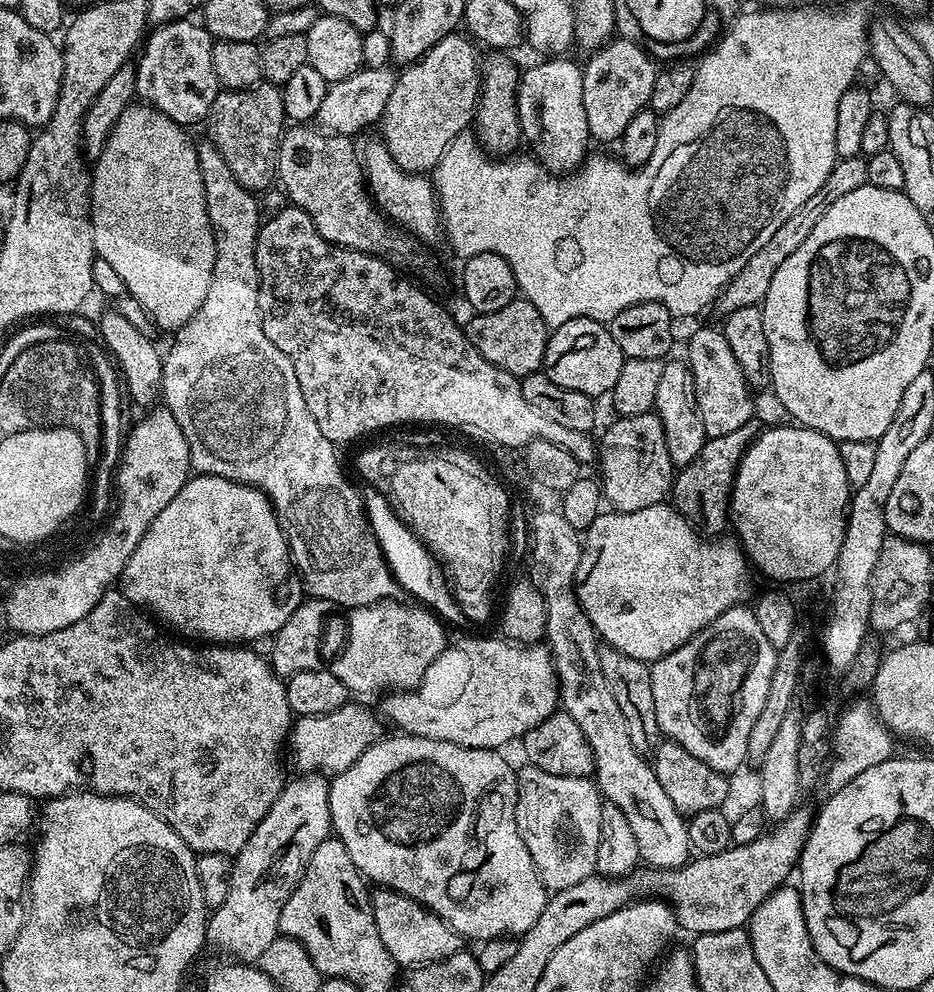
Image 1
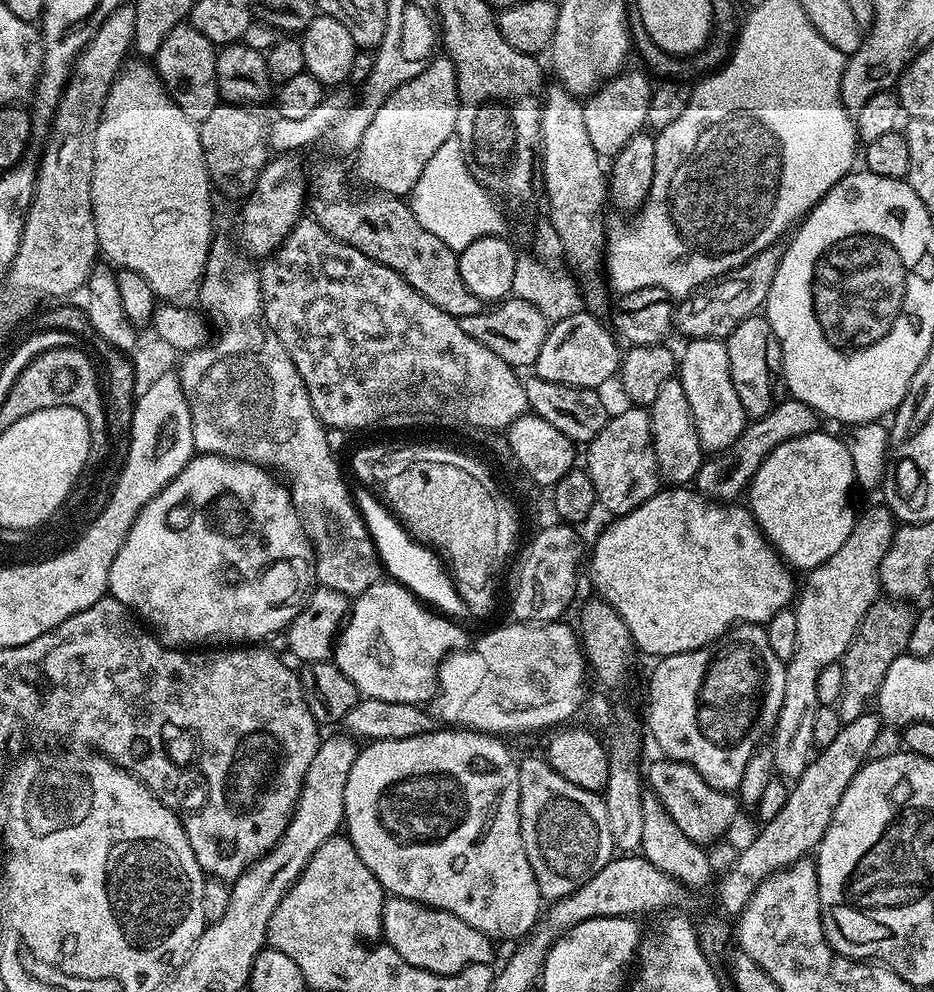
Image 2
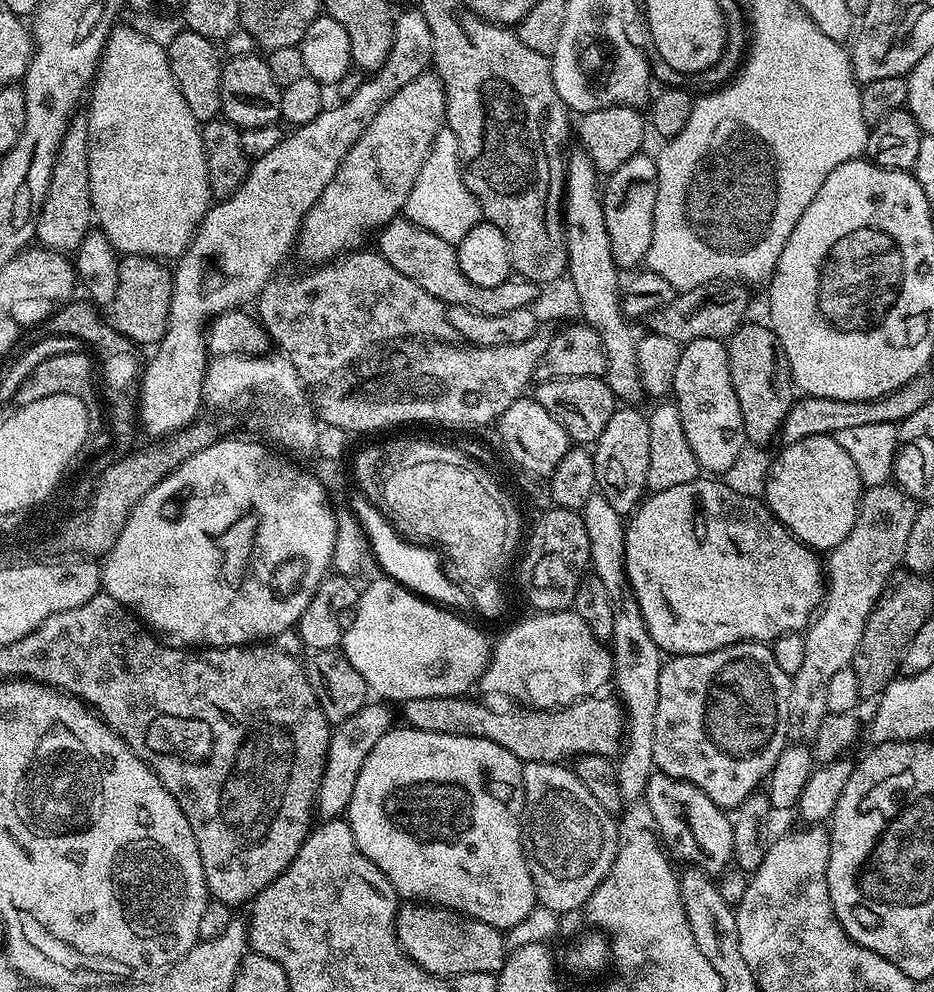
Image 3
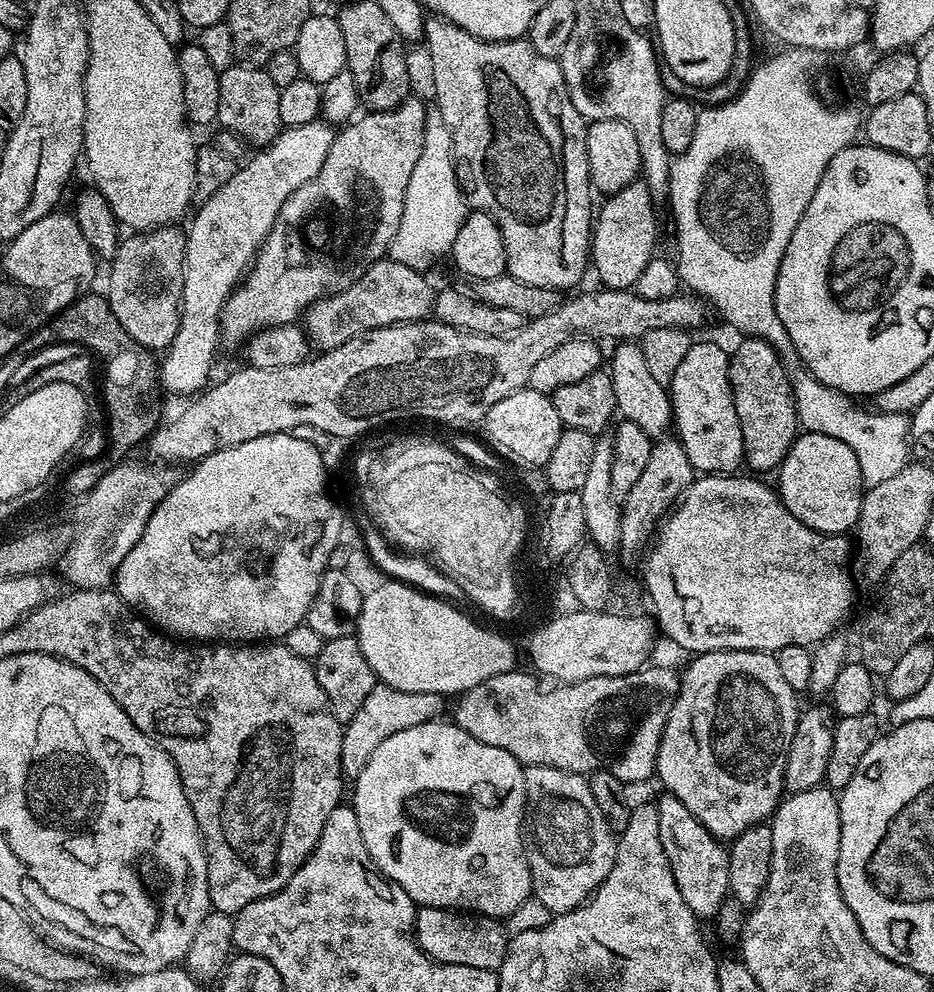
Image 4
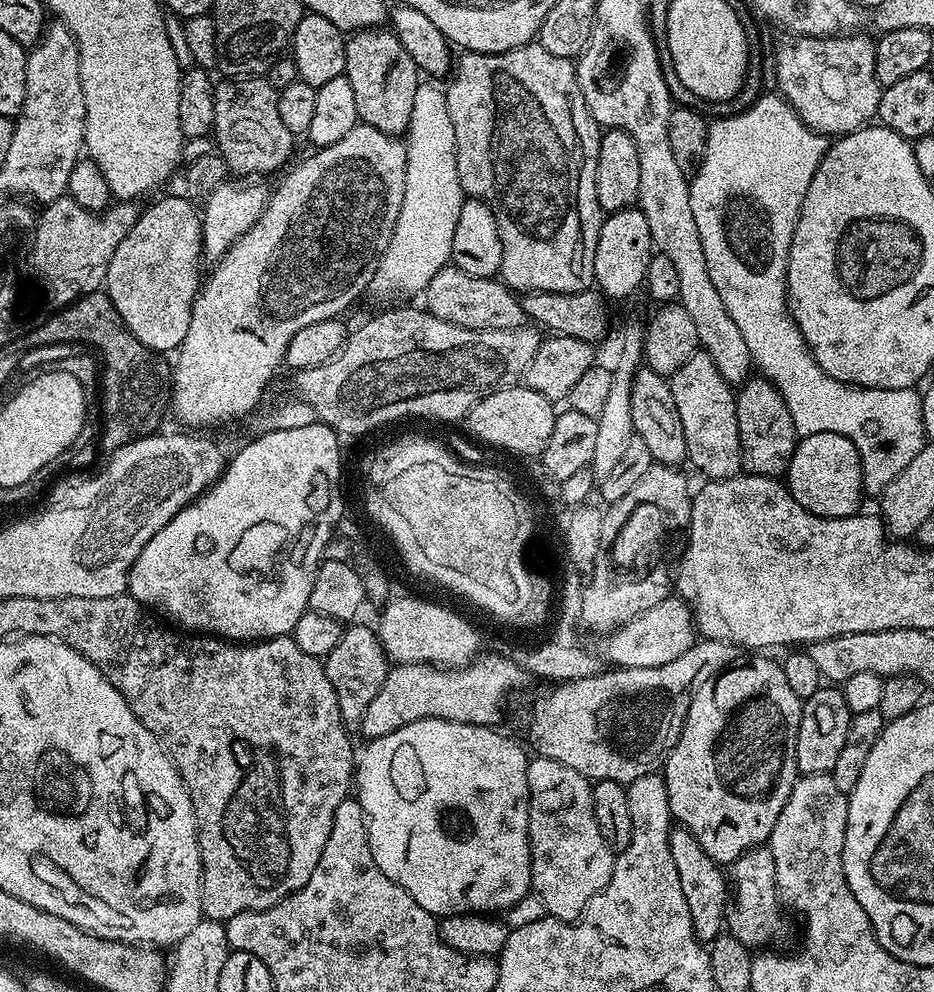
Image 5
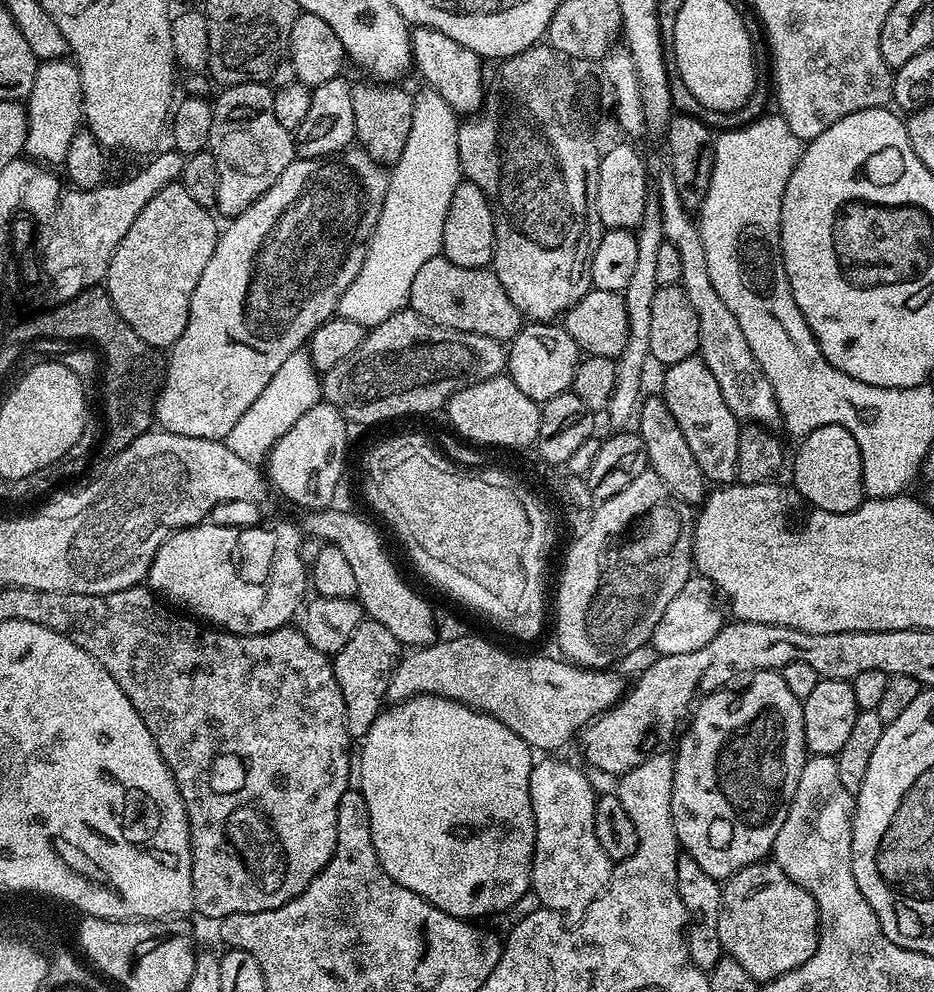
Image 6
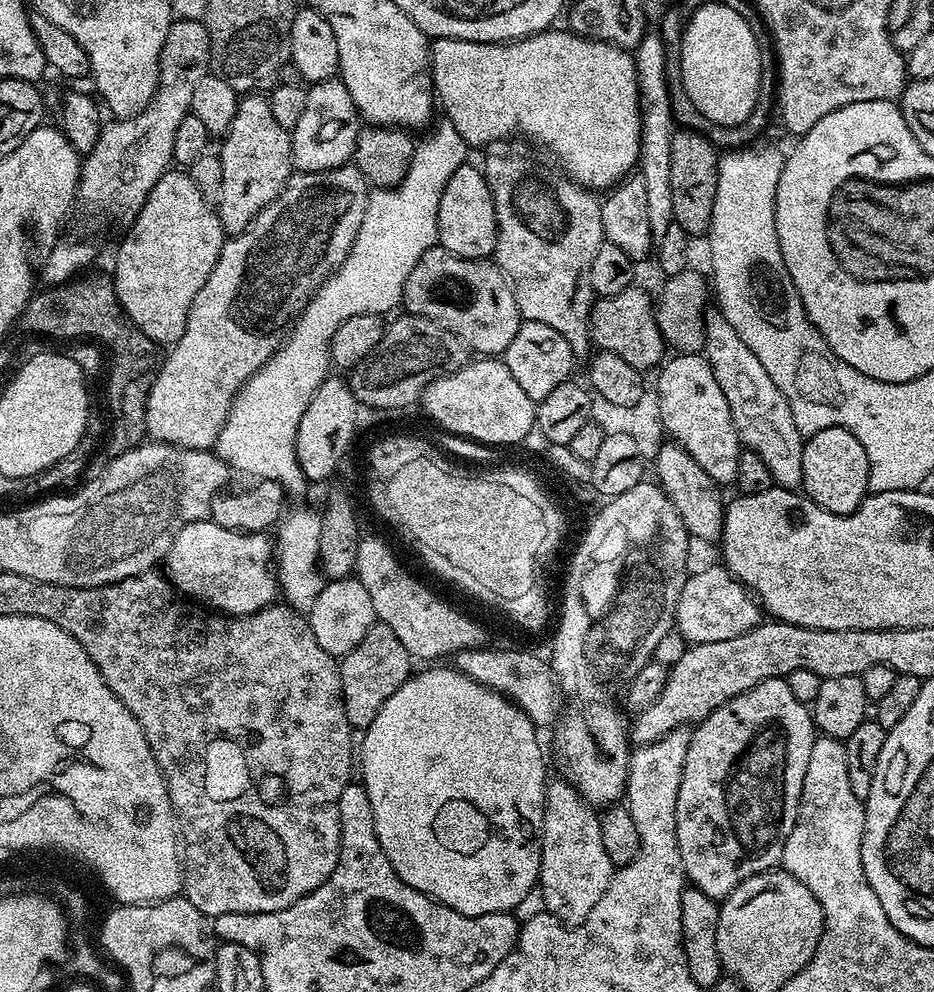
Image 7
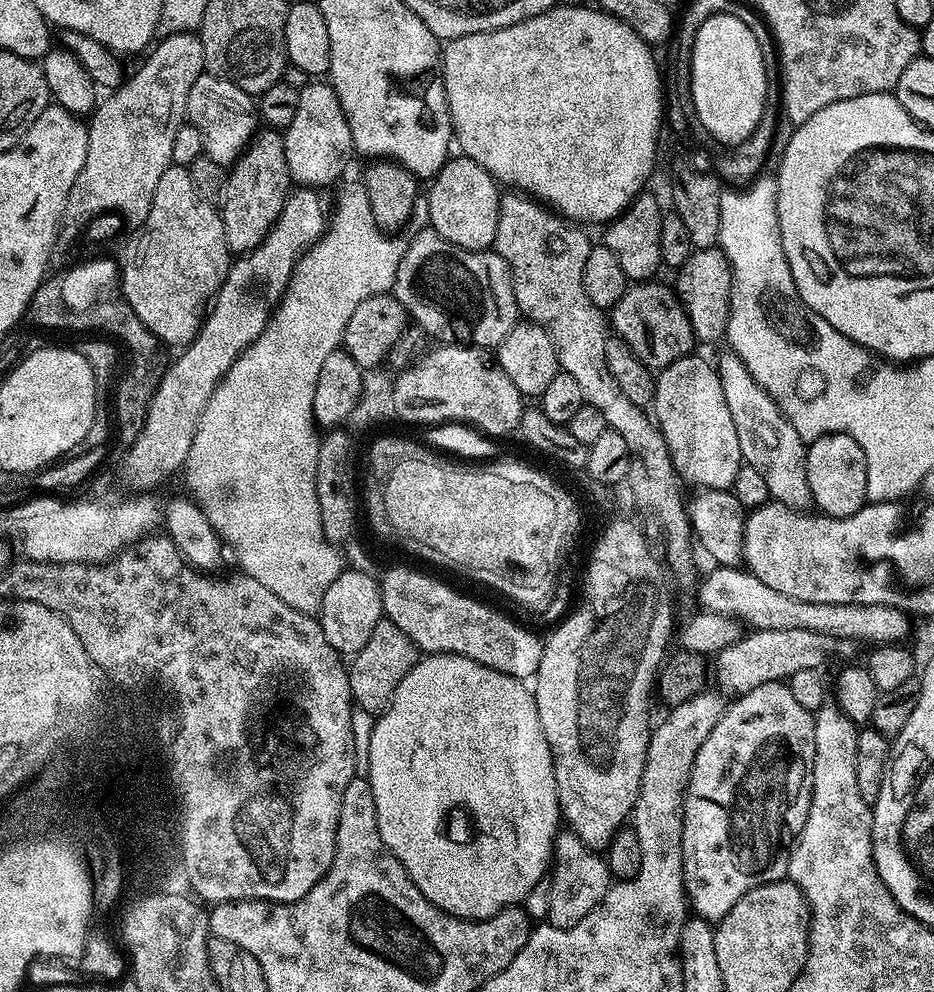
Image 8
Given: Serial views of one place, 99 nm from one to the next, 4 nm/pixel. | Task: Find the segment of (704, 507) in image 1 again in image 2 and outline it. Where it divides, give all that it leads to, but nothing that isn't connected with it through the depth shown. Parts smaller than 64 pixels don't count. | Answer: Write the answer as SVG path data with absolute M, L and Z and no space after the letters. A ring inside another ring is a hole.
M792 397L781 399L770 414L757 417L744 427L739 438L723 452L709 455L699 468L694 484L701 496L717 502L732 502L736 495L743 493L752 476L757 472L758 466L782 442L804 437L810 432L817 431L820 420L812 408L805 403L798 402Z

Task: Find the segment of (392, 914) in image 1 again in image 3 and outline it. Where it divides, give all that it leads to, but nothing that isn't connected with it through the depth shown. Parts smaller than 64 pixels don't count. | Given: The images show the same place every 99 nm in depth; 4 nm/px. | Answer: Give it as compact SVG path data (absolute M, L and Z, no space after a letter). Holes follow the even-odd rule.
M408 902L396 910L396 940L400 949L419 968L432 976L461 976L462 974L499 974L508 961L510 951L503 931L473 916L466 916L454 908L441 908L427 902Z

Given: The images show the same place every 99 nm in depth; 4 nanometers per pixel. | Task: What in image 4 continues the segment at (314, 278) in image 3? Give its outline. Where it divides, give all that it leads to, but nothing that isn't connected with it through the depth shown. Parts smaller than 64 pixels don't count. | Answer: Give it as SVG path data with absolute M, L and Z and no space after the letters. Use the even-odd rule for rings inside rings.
M391 258L374 262L366 270L366 274L362 274L362 278L358 278L358 282L354 282L354 286L311 304L302 317L302 327L307 332L309 341L315 347L317 344L317 349L327 350L342 346L342 342L346 342L348 338L369 332L372 328L401 324L411 320L423 320L434 308L434 288L428 285L428 280L424 275L423 271Z

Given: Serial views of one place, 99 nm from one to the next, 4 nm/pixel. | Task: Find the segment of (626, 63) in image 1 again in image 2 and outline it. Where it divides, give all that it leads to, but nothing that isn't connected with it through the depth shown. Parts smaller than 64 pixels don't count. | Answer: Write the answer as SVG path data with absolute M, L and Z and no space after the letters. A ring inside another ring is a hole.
M621 71L620 75L612 77L583 101L586 114L586 131L590 134L590 143L601 158L611 158L618 155L622 146L634 138L634 134L645 131L648 122L648 107L654 87L653 81L643 71Z

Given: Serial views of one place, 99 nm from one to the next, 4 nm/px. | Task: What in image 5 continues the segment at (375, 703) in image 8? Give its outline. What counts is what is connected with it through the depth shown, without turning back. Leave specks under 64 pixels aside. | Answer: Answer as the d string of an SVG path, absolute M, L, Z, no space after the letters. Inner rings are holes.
M360 623L345 627L338 646L334 646L334 650L330 650L330 654L322 660L326 678L330 678L330 686L334 686L334 694L338 698L342 722L349 730L359 729L362 714L366 714L366 706L370 706L370 701L378 694L378 690L382 690L382 682L386 682L390 667L377 629L367 628Z

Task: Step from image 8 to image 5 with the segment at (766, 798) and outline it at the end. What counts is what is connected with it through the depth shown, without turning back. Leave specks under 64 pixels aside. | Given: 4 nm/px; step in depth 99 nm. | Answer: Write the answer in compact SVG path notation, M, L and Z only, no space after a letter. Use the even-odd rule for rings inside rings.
M760 654L757 660L752 660L749 664L744 664L741 668L737 666L729 667L720 673L715 679L707 680L697 687L692 693L692 701L690 702L690 710L686 714L686 722L682 726L682 734L678 738L678 742L672 748L672 753L668 755L668 759L662 765L662 775L666 782L666 794L670 798L670 810L672 811L673 821L677 825L683 826L694 834L694 838L698 838L698 842L702 845L702 850L706 850L706 854L710 854L710 858L714 858L714 862L721 866L730 866L742 854L746 854L751 848L758 848L767 845L768 840L772 837L774 830L774 822L778 822L778 814L782 814L782 806L786 806L786 802L792 793L792 787L796 785L798 773L796 771L796 739L798 738L798 722L800 721L801 700L798 694L794 694L794 690L790 690L789 684L786 682L786 674L783 667L779 663L776 664L772 660L767 660L767 655Z

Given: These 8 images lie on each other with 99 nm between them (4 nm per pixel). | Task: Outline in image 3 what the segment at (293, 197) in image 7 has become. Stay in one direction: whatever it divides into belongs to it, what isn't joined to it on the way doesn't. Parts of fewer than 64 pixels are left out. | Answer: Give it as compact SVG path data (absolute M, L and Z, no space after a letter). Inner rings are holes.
M432 70L406 82L398 94L386 101L370 126L350 146L334 178L300 223L294 252L305 260L305 265L326 264L345 252L359 249L364 236L379 233L385 224L401 215L422 162L426 162L438 130L445 127L445 110L444 87Z

